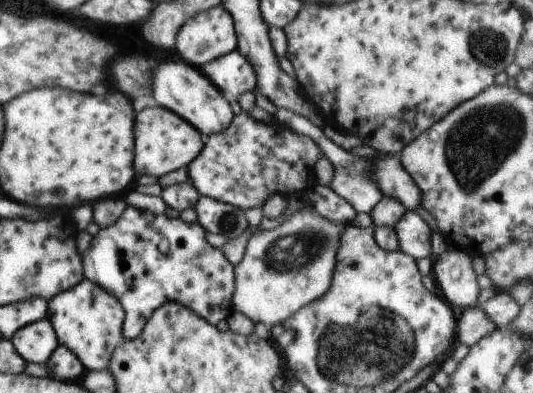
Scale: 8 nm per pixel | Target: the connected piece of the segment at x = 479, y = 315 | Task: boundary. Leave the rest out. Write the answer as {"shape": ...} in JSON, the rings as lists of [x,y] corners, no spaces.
{"shape":[[[474,306],[458,312],[456,338],[457,344],[472,347],[486,334],[492,333],[496,326],[488,319],[481,307]]]}

